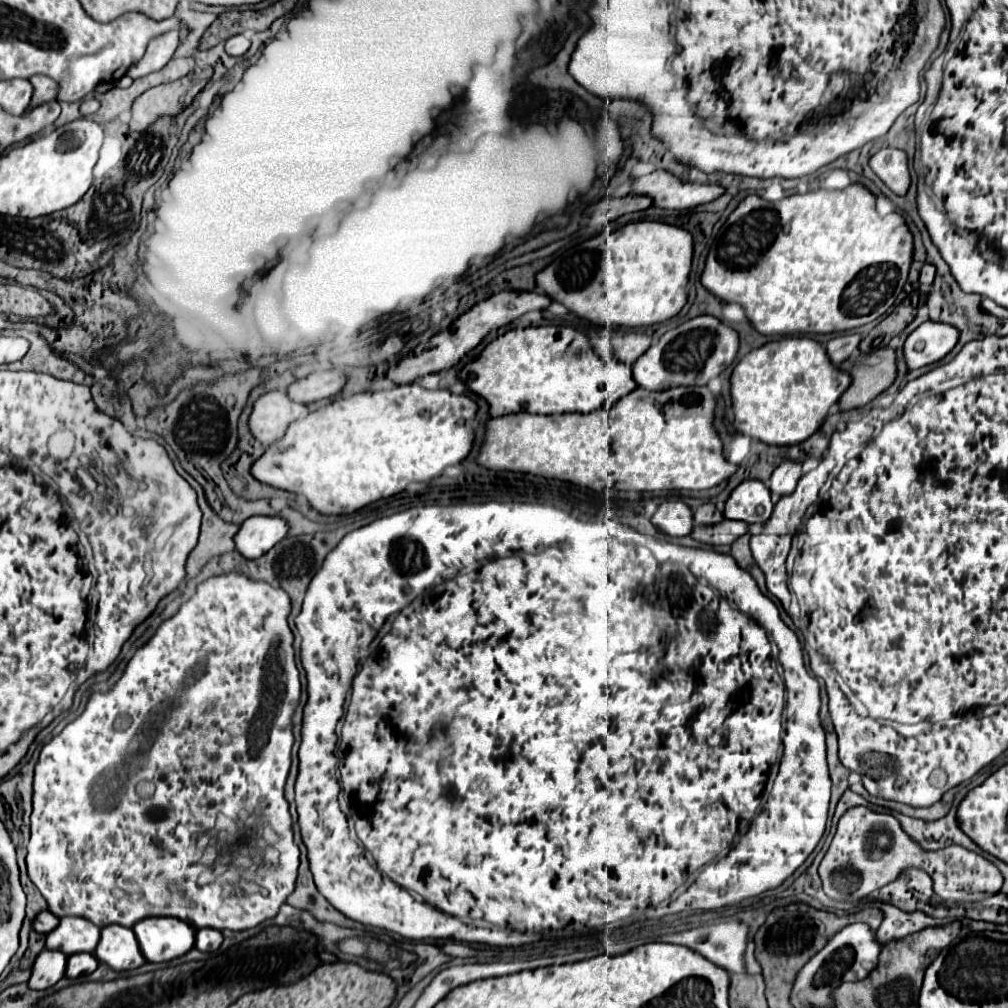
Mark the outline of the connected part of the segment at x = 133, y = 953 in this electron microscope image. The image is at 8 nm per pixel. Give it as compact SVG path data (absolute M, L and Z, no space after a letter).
M107 925L101 929L101 941L95 949L95 957L117 971L137 969L145 963L133 931L123 925Z

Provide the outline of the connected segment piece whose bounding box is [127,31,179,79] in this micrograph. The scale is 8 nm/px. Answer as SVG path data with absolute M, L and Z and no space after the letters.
M167 31L165 35L153 39L153 43L149 43L143 59L139 63L131 65L127 75L131 79L137 79L137 77L149 75L153 71L159 71L161 67L165 67L171 61L177 47L179 47L179 31Z

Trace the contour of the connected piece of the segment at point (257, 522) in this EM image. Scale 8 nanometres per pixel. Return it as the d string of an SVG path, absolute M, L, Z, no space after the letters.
M249 517L235 535L235 545L247 559L257 559L283 541L287 533L289 523L283 517Z

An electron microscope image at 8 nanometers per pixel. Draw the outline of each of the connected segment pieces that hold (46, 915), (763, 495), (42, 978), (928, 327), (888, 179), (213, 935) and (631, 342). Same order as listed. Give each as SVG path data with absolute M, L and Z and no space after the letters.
M41 911L33 921L33 929L37 933L49 933L49 931L53 931L57 927L57 923L59 923L57 915L53 915L51 911Z
M749 479L743 481L725 503L725 517L745 523L765 523L771 517L771 495L765 483Z
M43 949L33 965L33 973L29 979L31 989L49 989L65 975L67 957L61 951Z
M925 321L905 341L905 359L909 369L919 369L943 359L959 341L959 331L953 325Z
M881 149L871 157L869 165L885 181L885 185L893 193L897 193L897 195L907 193L911 177L909 177L909 165L907 165L907 153L905 151Z
M205 927L205 929L195 931L195 947L199 951L215 951L215 949L219 949L221 941L223 941L223 935L217 929Z
M629 331L629 333L613 337L615 357L621 359L623 363L629 363L629 365L633 365L649 347L651 347L651 337L645 333Z

